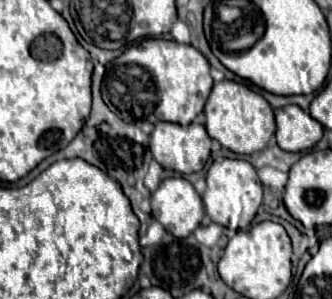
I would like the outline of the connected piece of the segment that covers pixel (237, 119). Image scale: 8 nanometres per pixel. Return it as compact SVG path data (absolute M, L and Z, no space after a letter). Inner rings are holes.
M222 81L212 87L212 93L204 107L204 115L210 137L216 139L222 147L240 155L252 155L264 149L276 131L274 113L268 101L260 93L254 93L252 89L234 81Z

